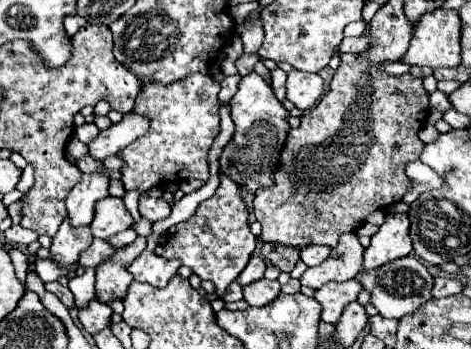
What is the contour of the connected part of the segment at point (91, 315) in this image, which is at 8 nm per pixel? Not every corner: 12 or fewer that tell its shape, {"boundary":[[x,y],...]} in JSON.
{"boundary":[[96,298],[78,312],[88,332],[110,324],[110,306]]}

